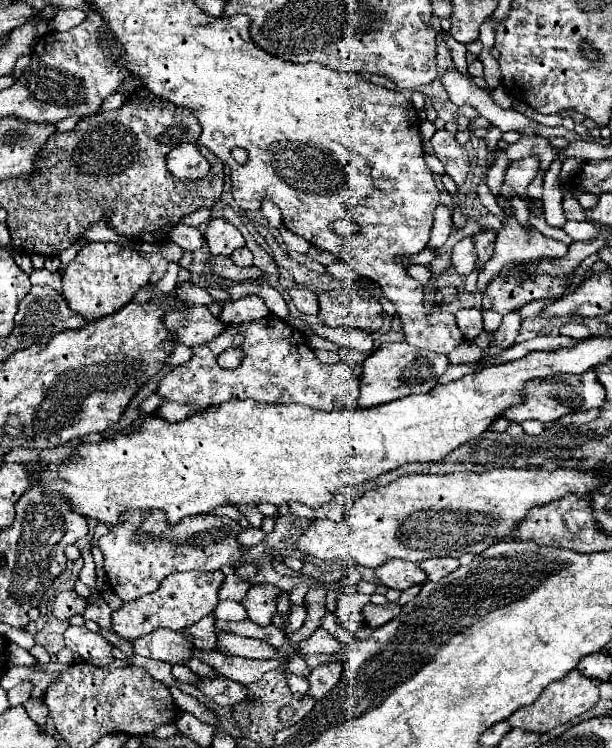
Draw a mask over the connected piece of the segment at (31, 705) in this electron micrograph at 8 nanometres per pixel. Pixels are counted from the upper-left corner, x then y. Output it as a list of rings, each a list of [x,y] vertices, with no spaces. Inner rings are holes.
[[[27,700],[23,706],[25,706],[29,718],[31,718],[41,730],[45,730],[45,722],[47,722],[47,706],[43,704],[43,700]]]

